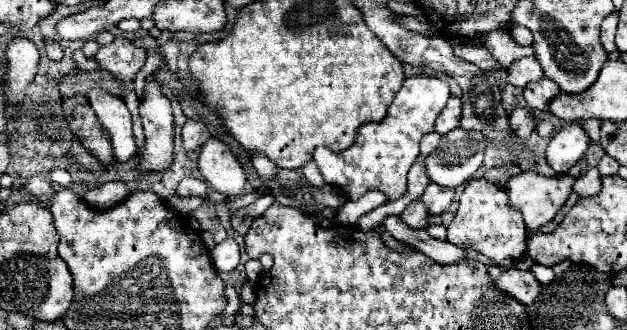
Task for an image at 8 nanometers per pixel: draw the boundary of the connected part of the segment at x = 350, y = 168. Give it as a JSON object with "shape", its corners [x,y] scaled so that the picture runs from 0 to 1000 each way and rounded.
{"shape":[[[648,236],[638,279],[619,321],[616,358],[609,370],[577,382],[568,430],[558,448],[539,467],[526,461],[523,448],[504,448],[501,491],[507,497],[517,552],[542,570],[558,606],[571,606],[587,576],[606,576],[619,594],[619,606],[635,606],[644,594],[648,527],[670,467],[670,418],[683,400],[692,400],[692,364],[708,333],[715,297],[715,255],[702,236]]]}

